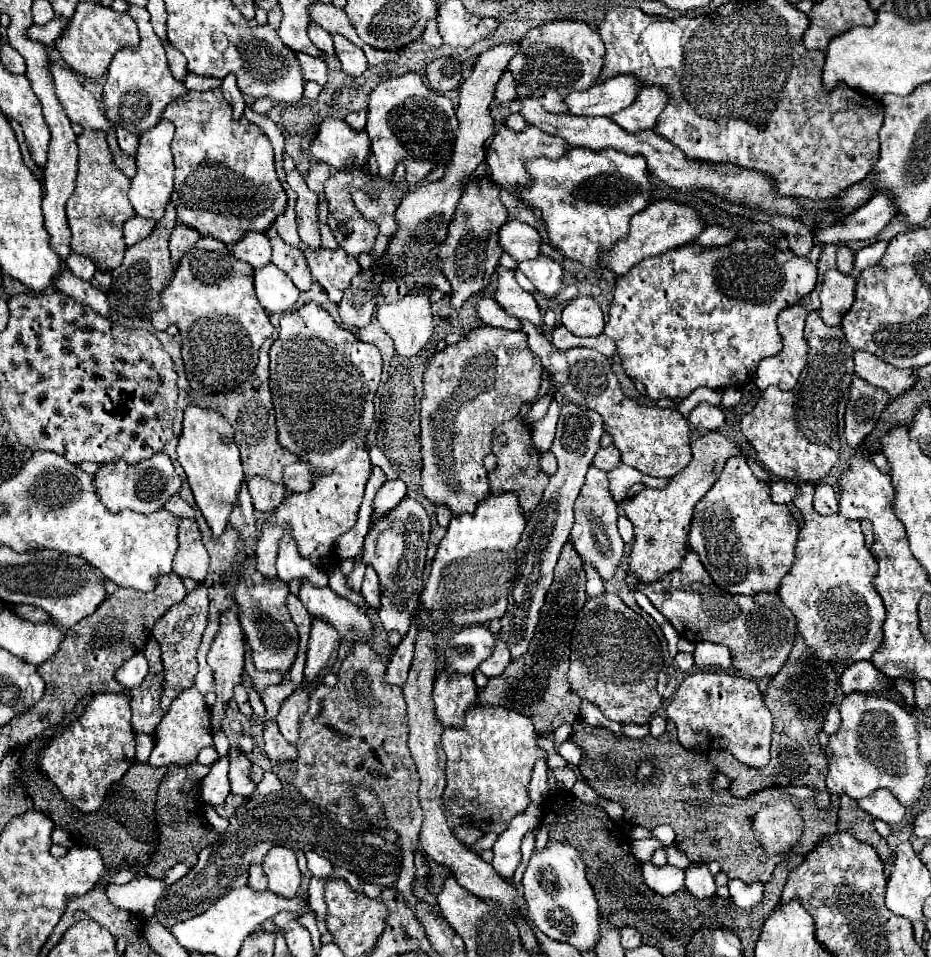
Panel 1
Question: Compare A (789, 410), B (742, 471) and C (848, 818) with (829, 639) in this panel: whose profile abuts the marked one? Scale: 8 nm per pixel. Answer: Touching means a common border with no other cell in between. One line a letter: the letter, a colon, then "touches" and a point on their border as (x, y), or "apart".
A: touches (804, 483)
B: touches (792, 563)
C: apart

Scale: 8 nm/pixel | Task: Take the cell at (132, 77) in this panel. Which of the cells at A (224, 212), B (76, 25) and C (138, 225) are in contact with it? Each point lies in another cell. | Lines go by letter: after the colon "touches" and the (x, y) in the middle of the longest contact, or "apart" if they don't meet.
A: touches (171, 102)
B: touches (126, 46)
C: apart

